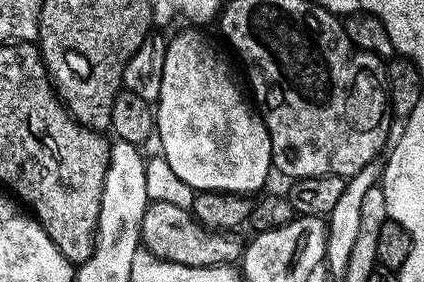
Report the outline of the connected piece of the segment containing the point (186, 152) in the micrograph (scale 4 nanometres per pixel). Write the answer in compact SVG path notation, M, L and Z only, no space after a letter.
M189 29L193 30L185 30L169 42L163 92L155 106L155 130L159 138L161 134L163 157L175 176L195 192L260 195L269 182L269 174L274 173L265 119L251 105L247 94L245 99L228 64L197 31L200 29Z

